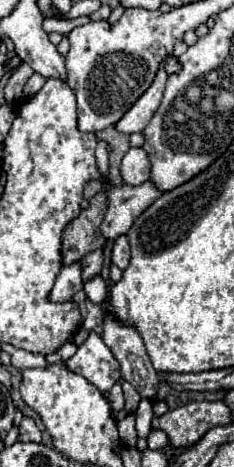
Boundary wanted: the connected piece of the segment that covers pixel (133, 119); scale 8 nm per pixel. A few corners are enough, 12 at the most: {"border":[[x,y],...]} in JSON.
{"border":[[161,63],[151,87],[115,125],[131,135],[159,109],[167,77]]}

